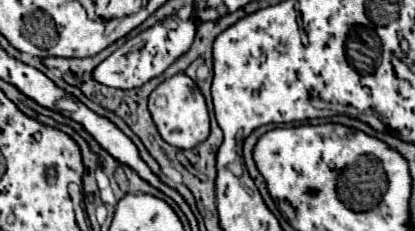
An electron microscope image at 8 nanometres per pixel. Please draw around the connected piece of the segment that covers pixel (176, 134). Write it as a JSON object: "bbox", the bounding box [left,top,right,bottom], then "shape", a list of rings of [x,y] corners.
{"bbox":[149,74,209,150],"shape":[[[175,74],[173,78],[161,82],[149,94],[149,112],[161,138],[175,148],[181,150],[195,148],[209,136],[209,114],[207,114],[205,98],[195,86],[195,82],[185,74]]]}

